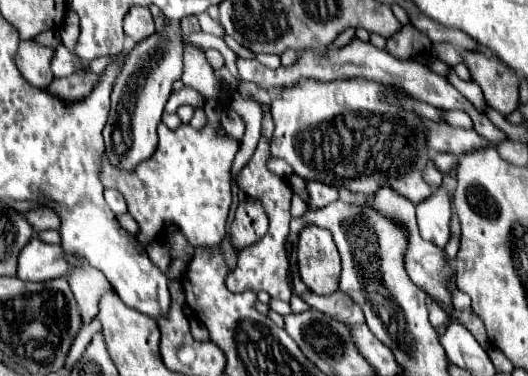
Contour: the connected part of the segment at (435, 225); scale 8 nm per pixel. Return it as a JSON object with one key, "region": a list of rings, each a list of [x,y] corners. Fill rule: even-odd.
{"region":[[[445,185],[437,187],[429,199],[417,203],[417,225],[425,241],[445,247],[449,241],[449,221],[451,221],[451,195]]]}

